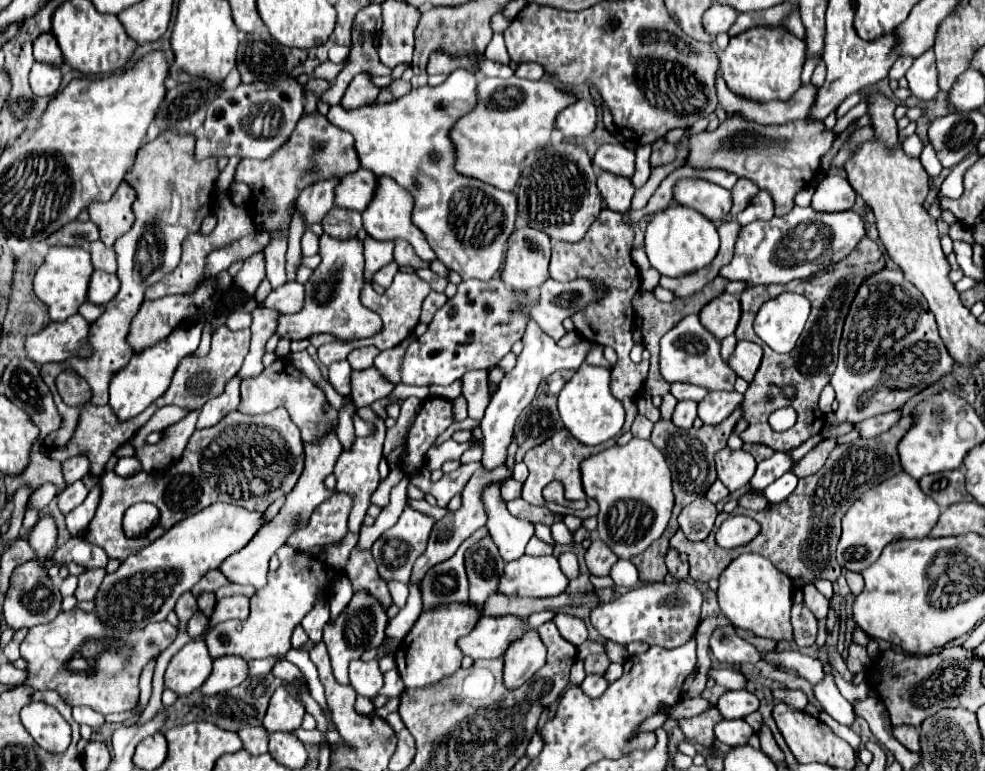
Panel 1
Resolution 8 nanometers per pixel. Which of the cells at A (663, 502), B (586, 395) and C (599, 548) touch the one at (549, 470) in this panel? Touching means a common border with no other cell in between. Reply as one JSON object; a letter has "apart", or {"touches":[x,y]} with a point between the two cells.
{"A":{"touches":[581,479]},"B":{"touches":[583,442]},"C":"apart"}

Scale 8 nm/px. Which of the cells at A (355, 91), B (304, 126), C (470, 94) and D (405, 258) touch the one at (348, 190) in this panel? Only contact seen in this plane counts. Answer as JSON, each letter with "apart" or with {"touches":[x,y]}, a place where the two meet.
{"A":"apart","B":{"touches":[349,172]},"C":{"touches":[369,170]},"D":"apart"}

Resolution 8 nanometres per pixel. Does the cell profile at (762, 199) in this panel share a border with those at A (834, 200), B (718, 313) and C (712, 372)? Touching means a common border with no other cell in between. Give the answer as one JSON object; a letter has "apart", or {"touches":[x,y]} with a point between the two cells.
{"A":"apart","B":"apart","C":"apart"}

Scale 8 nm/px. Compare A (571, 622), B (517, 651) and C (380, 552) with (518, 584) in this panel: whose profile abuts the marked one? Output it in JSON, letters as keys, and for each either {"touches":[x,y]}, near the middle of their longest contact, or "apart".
{"A":"apart","B":"apart","C":"apart"}

